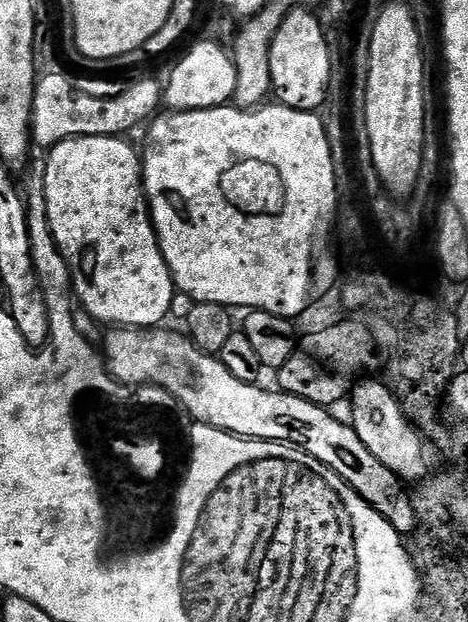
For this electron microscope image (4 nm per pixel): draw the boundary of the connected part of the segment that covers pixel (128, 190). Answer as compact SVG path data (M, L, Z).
M76 136L55 144L43 165L50 230L60 253L72 267L74 296L100 324L117 328L155 328L169 319L171 298L177 292L152 225L144 195L142 156L119 136Z

